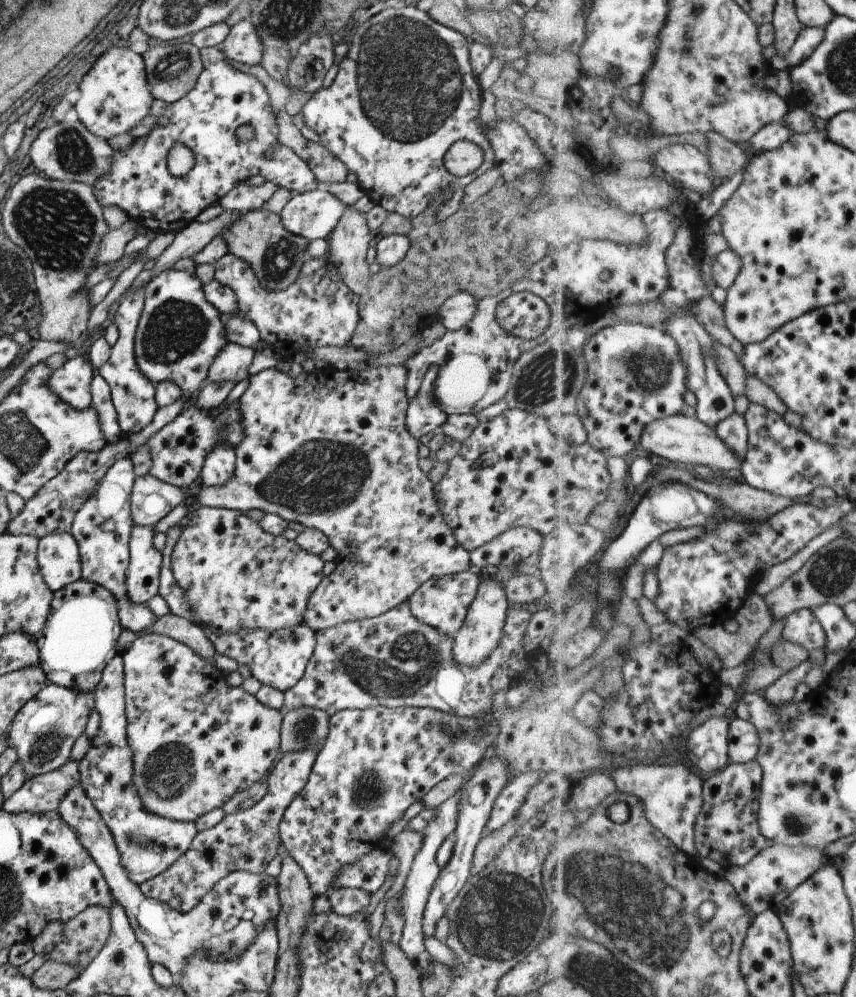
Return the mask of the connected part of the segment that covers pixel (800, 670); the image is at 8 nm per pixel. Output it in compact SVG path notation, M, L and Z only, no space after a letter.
M805 661L797 668L788 670L779 680L776 680L767 690L765 690L766 699L774 704L774 710L780 709L782 704L793 700L797 686L805 680L809 672L809 662Z

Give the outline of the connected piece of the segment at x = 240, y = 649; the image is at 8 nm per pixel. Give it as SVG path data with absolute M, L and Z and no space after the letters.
M305 623L273 633L263 629L239 629L234 633L220 633L209 627L203 627L202 631L213 645L214 652L232 658L238 665L245 665L251 671L251 676L262 685L272 686L282 693L295 686L303 676L316 643L314 630Z

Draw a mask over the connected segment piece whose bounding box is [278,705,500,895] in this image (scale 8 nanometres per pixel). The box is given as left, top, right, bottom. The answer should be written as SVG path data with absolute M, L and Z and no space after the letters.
M377 705L370 709L338 710L328 718L328 722L327 738L323 741L322 747L314 758L307 782L299 791L299 794L287 805L287 808L283 811L281 822L278 824L278 835L281 842L280 850L287 851L296 864L300 866L300 869L307 877L309 888L314 895L327 895L331 892L328 889L332 886L332 882L345 864L357 862L361 856L369 854L373 849L388 847L390 841L387 840L386 832L389 830L389 826L396 820L399 820L399 818L402 818L403 812L413 802L421 801L421 797L427 794L439 780L447 778L449 774L460 774L464 780L467 779L471 775L470 773L474 766L488 754L500 731L499 725L497 725L496 714L493 714L490 710L481 711L472 717L458 717L453 713L444 713L432 708L397 707L390 709L383 705Z

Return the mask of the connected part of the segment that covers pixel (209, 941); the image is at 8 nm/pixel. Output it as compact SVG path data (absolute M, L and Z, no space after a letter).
M79 785L66 791L56 812L71 827L71 830L75 831L75 836L77 836L81 846L97 863L105 882L110 888L114 902L121 905L134 935L143 945L149 964L157 963L164 966L175 979L182 976L186 961L195 951L202 951L211 959L237 959L255 940L266 922L275 924L280 909L276 877L269 876L265 872L259 874L248 873L247 871L230 872L227 876L221 878L219 882L216 882L212 889L208 890L191 910L186 913L181 910L176 911L167 903L146 897L139 890L139 885L129 880L126 870L120 865L119 855L107 825L100 818L91 800L87 798L84 790Z

